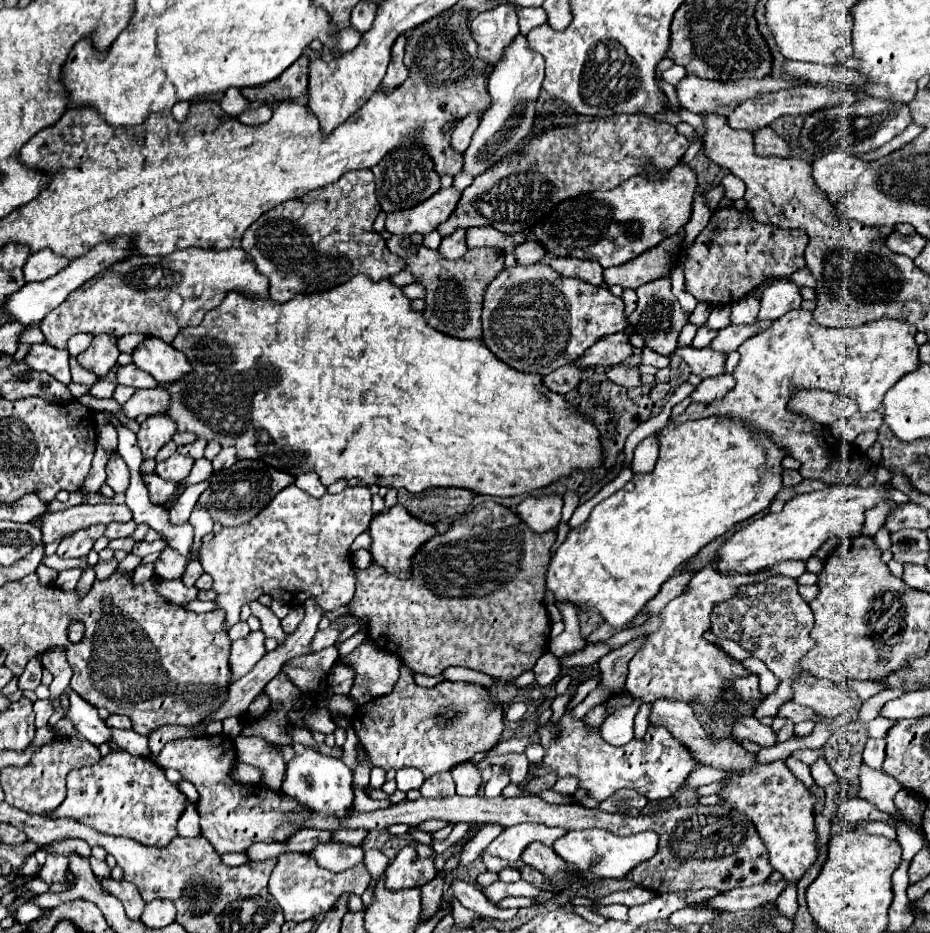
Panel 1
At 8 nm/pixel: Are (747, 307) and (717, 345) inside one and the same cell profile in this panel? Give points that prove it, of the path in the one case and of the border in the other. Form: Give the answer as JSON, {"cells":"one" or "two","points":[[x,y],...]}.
{"cells":"two","points":[[732,324],[755,326],[758,323],[759,319]]}

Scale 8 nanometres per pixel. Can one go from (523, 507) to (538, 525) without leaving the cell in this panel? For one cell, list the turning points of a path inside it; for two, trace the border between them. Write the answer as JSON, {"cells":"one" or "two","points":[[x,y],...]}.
{"cells":"one","points":[[537,514]]}

